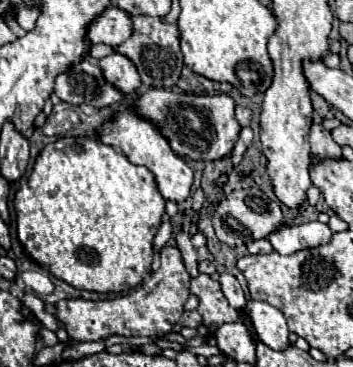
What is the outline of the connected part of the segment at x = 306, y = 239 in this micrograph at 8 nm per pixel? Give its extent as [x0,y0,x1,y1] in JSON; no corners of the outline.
[268,221,332,255]

